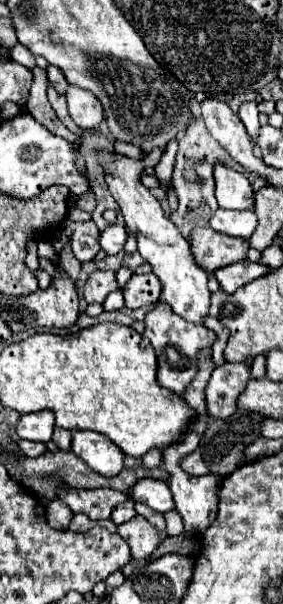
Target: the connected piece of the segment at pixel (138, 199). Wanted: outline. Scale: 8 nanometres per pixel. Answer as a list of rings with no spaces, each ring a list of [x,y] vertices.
[[[156,147],[143,160],[133,160],[127,156],[103,152],[99,156],[99,162],[107,172],[107,186],[125,216],[125,224],[139,242],[139,254],[153,266],[153,272],[161,280],[163,292],[159,300],[167,302],[173,308],[173,312],[183,316],[185,320],[203,324],[203,316],[209,314],[209,296],[211,296],[207,288],[207,274],[195,262],[189,240],[181,236],[181,232],[171,222],[171,218],[163,214],[157,198],[139,180],[143,170],[146,167],[155,167],[164,152],[164,148]]]

